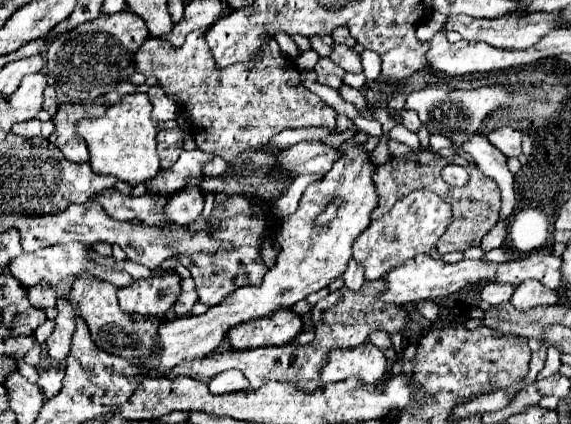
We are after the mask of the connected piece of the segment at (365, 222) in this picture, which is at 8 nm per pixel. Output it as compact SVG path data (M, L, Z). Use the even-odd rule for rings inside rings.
M353 137L341 145L341 151L343 155L325 178L311 183L305 189L297 211L279 223L277 241L281 245L281 253L277 255L275 267L265 273L263 285L239 287L221 305L211 307L203 315L185 315L173 321L163 321L159 327L159 347L143 359L143 365L147 367L145 373L167 375L183 359L205 357L221 343L231 327L273 315L281 309L289 309L297 301L305 299L309 293L329 287L331 281L341 277L351 259L351 245L355 237L369 227L371 213L377 207L377 189L373 183L375 163L371 161L371 153L363 147L363 143L355 143ZM333 197L343 199L337 217L327 227L317 227L313 223L315 215L321 213L325 203Z

